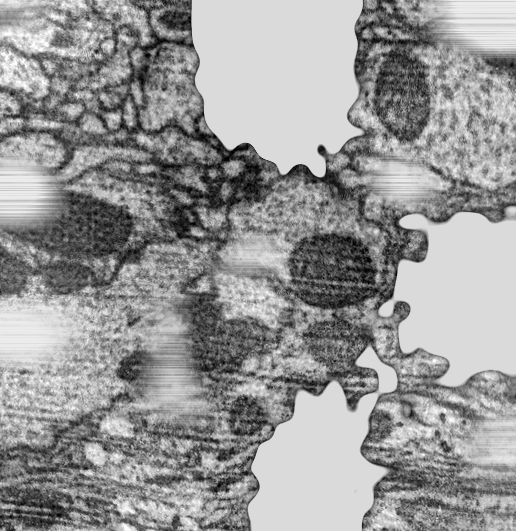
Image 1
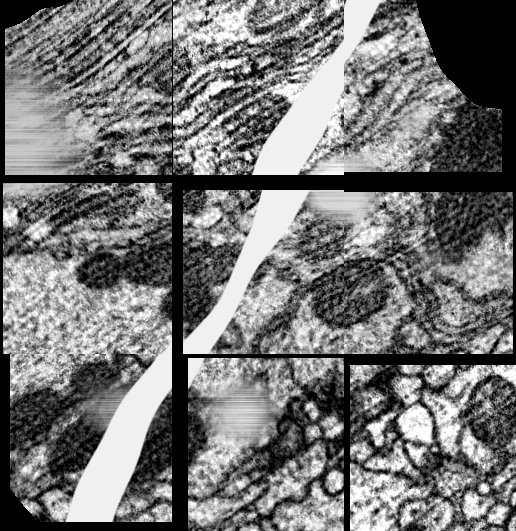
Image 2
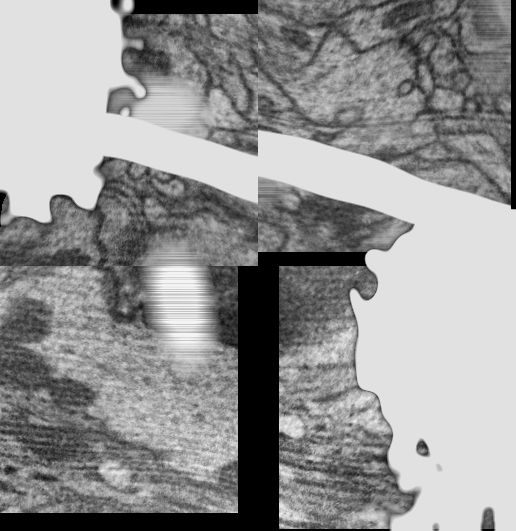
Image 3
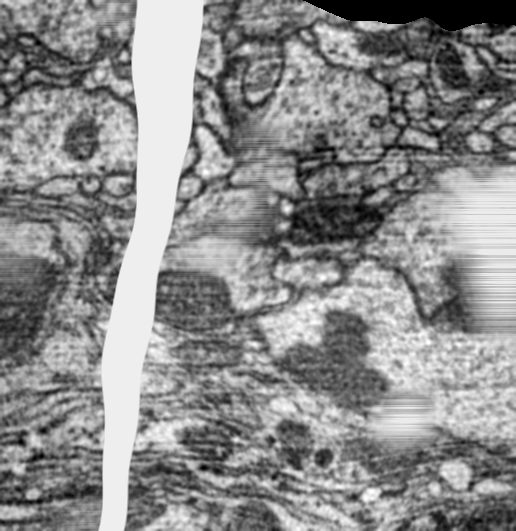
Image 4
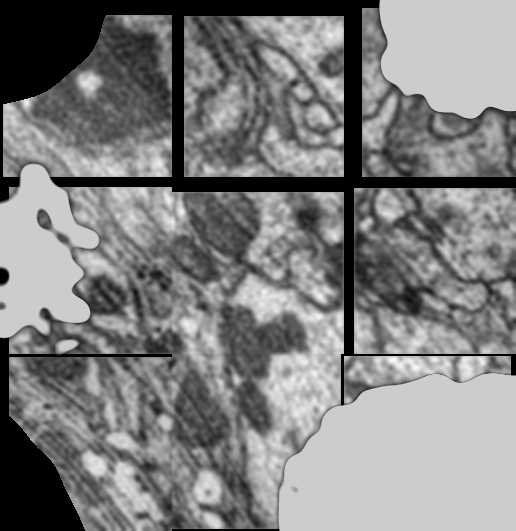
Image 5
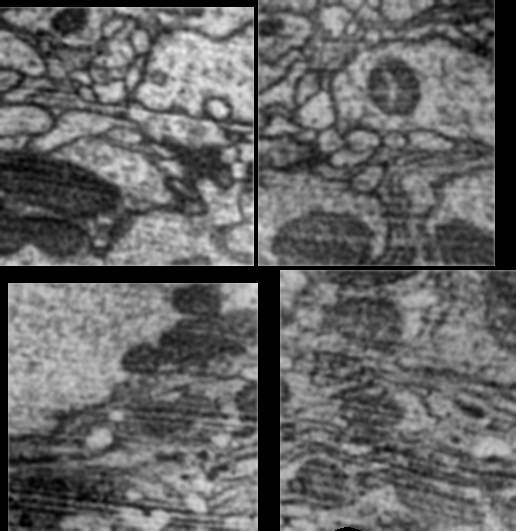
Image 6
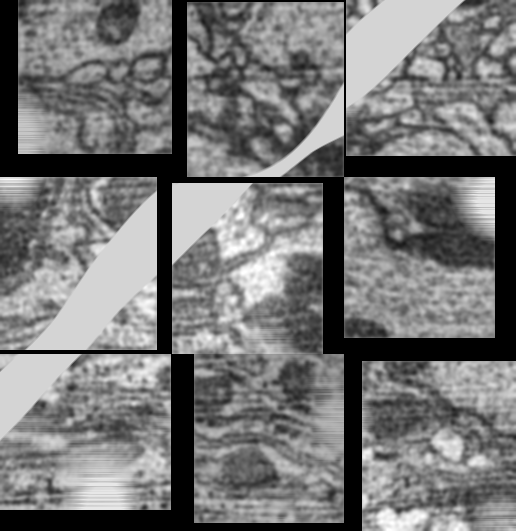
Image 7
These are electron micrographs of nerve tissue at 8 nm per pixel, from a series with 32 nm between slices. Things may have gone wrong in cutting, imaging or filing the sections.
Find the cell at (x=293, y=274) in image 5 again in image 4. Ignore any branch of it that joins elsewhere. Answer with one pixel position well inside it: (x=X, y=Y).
(x=301, y=274)

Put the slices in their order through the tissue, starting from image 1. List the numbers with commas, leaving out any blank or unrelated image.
1, 2, 6, 3, 7, 4, 5

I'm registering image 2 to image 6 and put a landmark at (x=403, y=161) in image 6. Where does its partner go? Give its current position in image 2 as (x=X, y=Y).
(x=450, y=338)

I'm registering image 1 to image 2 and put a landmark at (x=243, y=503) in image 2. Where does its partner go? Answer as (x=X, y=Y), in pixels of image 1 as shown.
(x=121, y=148)

